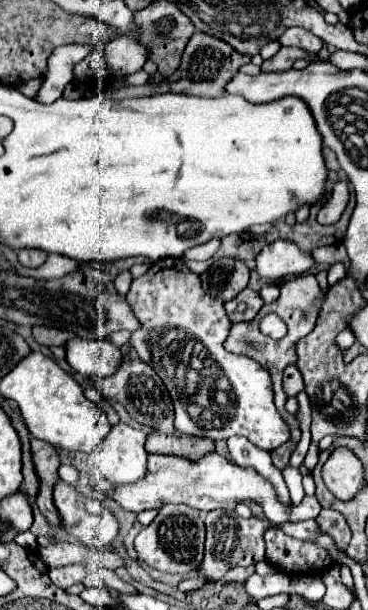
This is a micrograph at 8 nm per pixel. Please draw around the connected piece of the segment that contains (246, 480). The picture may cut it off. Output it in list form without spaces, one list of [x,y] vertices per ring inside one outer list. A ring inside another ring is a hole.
[[[209,453],[197,463],[191,463],[181,457],[149,455],[147,477],[143,481],[137,481],[135,485],[115,487],[113,499],[123,509],[133,511],[133,513],[141,513],[145,509],[155,509],[155,507],[161,507],[163,503],[185,503],[185,505],[201,509],[201,511],[233,509],[239,501],[253,499],[263,507],[265,517],[273,523],[317,519],[317,513],[319,513],[317,497],[307,497],[307,495],[303,497],[301,505],[293,505],[291,511],[285,511],[267,479],[263,479],[255,469],[243,469],[217,453]]]

